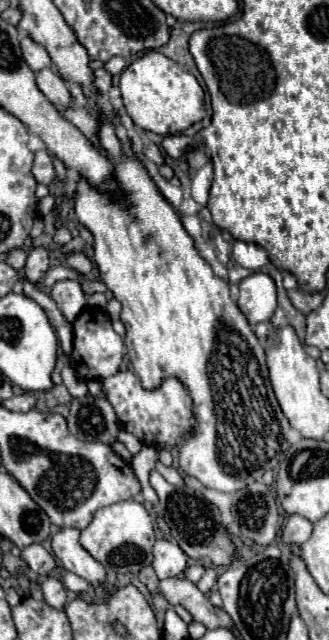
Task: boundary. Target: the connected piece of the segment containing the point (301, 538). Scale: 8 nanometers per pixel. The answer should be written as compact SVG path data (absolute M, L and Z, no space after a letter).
M292 515L292 517L286 521L280 539L282 539L282 543L288 543L288 545L292 545L292 547L298 547L298 545L302 545L310 535L312 535L312 523L310 523L306 517Z

